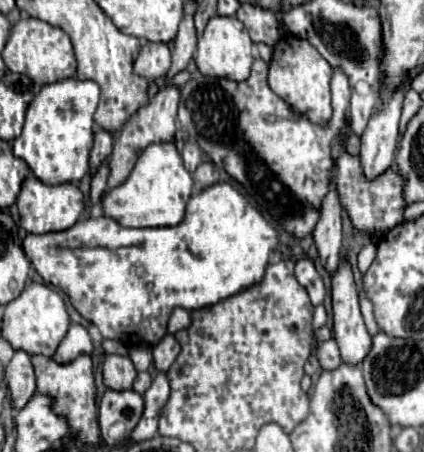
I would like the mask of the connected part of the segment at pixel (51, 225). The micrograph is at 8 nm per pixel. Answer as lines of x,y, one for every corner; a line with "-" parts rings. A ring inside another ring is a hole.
28,175
22,183
22,191
18,195
18,211
20,211
20,225
28,233
56,233
72,227
82,209
84,209
84,197
82,191
74,183
62,183
62,185
46,185
34,175

